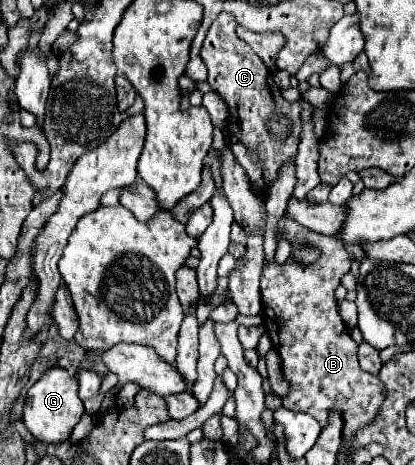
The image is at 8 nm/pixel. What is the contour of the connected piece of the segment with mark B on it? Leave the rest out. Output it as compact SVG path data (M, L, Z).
M280 220L278 236L284 234L292 246L318 246L322 256L312 266L300 266L292 262L292 258L288 258L286 264L270 262L262 272L260 292L264 326L274 350L282 358L282 374L290 382L290 394L282 400L282 406L310 414L322 426L326 426L326 416L330 410L342 412L344 440L348 440L372 422L384 400L380 378L360 368L356 358L356 342L350 338L334 300L334 290L340 284L340 276L350 270L350 256L338 238L306 230L294 220Z

